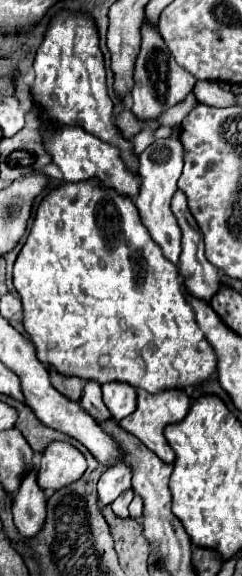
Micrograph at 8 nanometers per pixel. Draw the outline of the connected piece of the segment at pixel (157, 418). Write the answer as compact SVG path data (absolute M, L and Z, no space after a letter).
M137 389L137 409L127 415L125 419L119 421L119 425L129 431L131 435L135 435L145 447L149 447L157 457L161 457L167 463L173 463L175 455L173 449L169 447L169 443L163 437L163 427L175 421L181 421L189 411L189 395L183 389L165 389L159 393L149 393L145 389Z

